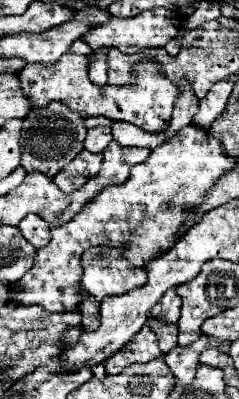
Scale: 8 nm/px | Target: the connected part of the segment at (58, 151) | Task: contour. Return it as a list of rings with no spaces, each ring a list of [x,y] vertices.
[[[53,101],[43,109],[33,109],[23,119],[21,129],[21,167],[25,167],[27,173],[39,171],[47,177],[55,177],[59,171],[63,171],[81,151],[85,141],[85,125],[81,115],[67,109],[63,103]]]

